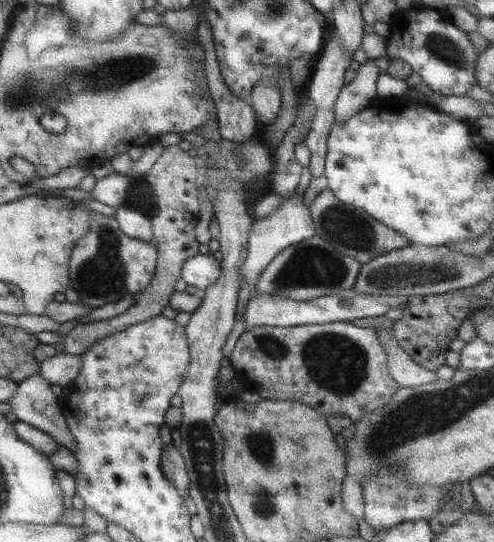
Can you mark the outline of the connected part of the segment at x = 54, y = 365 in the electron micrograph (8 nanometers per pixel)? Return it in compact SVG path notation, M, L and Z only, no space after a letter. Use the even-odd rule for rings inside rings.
M57 353L40 363L39 376L43 376L59 390L68 388L70 383L77 379L77 375L82 371L81 367L81 355Z

